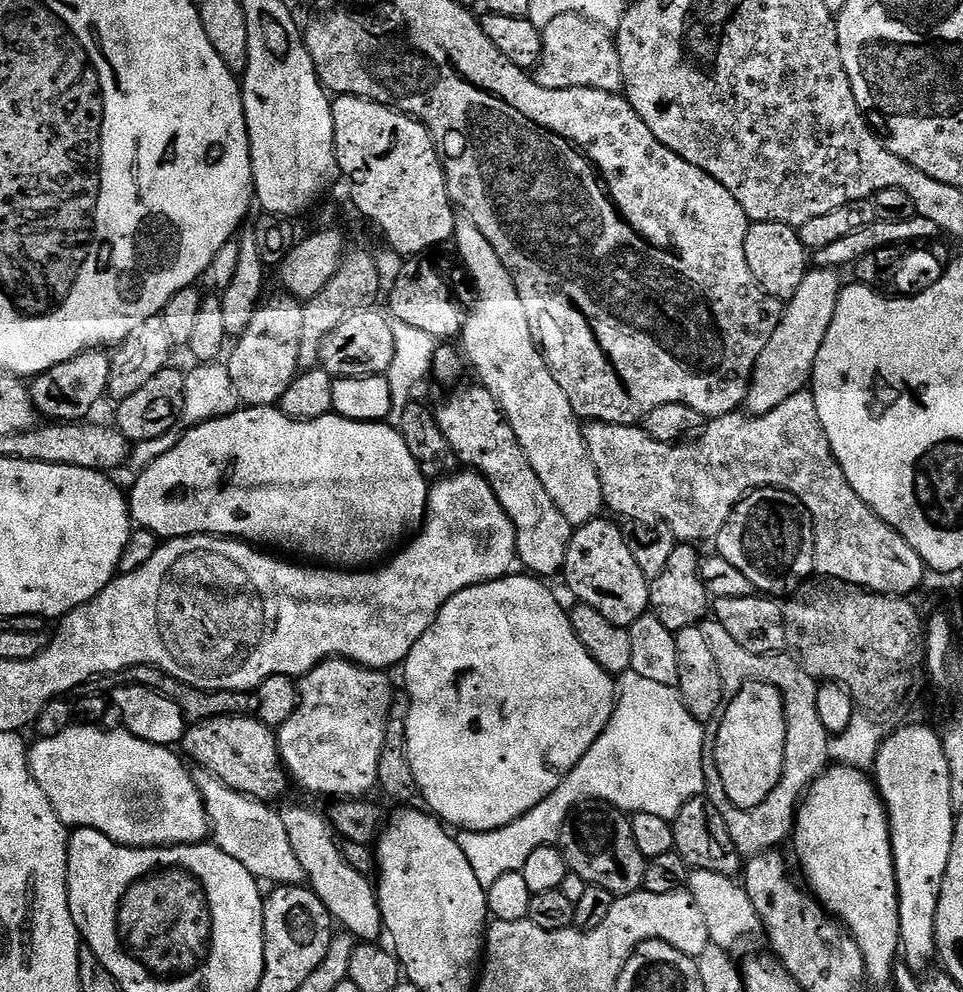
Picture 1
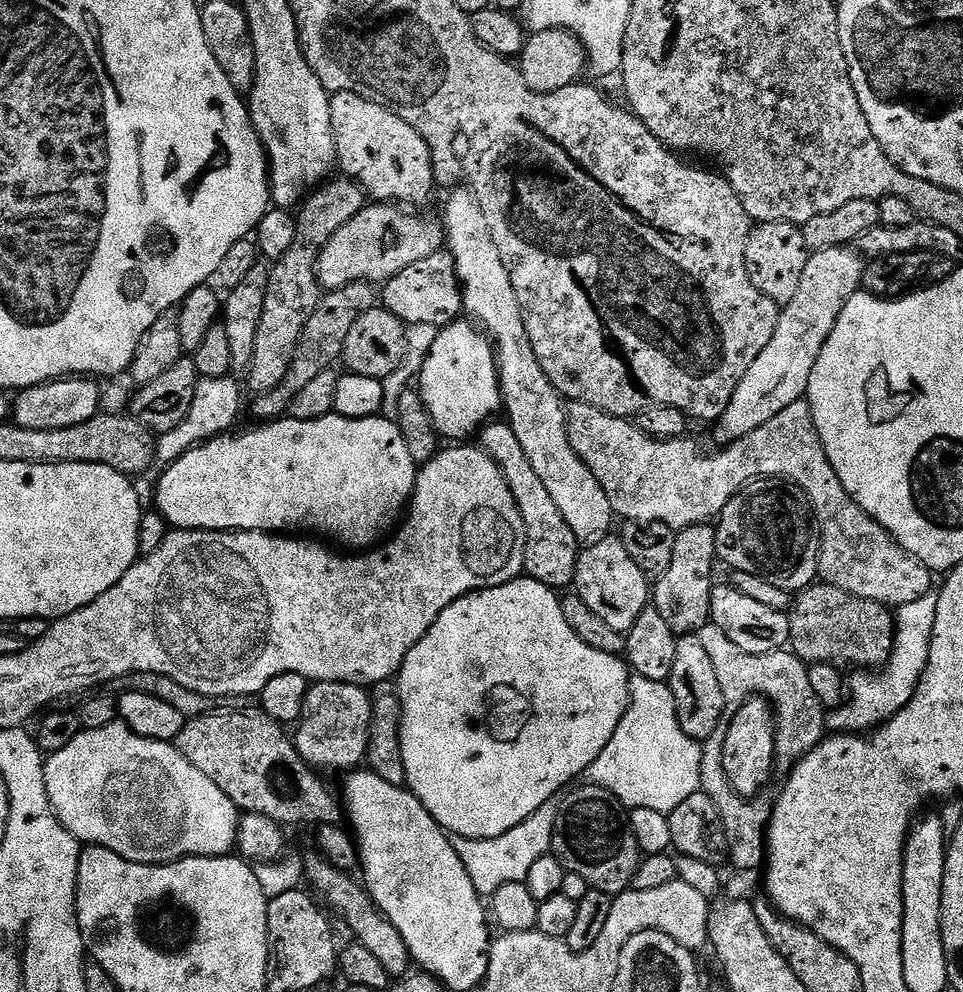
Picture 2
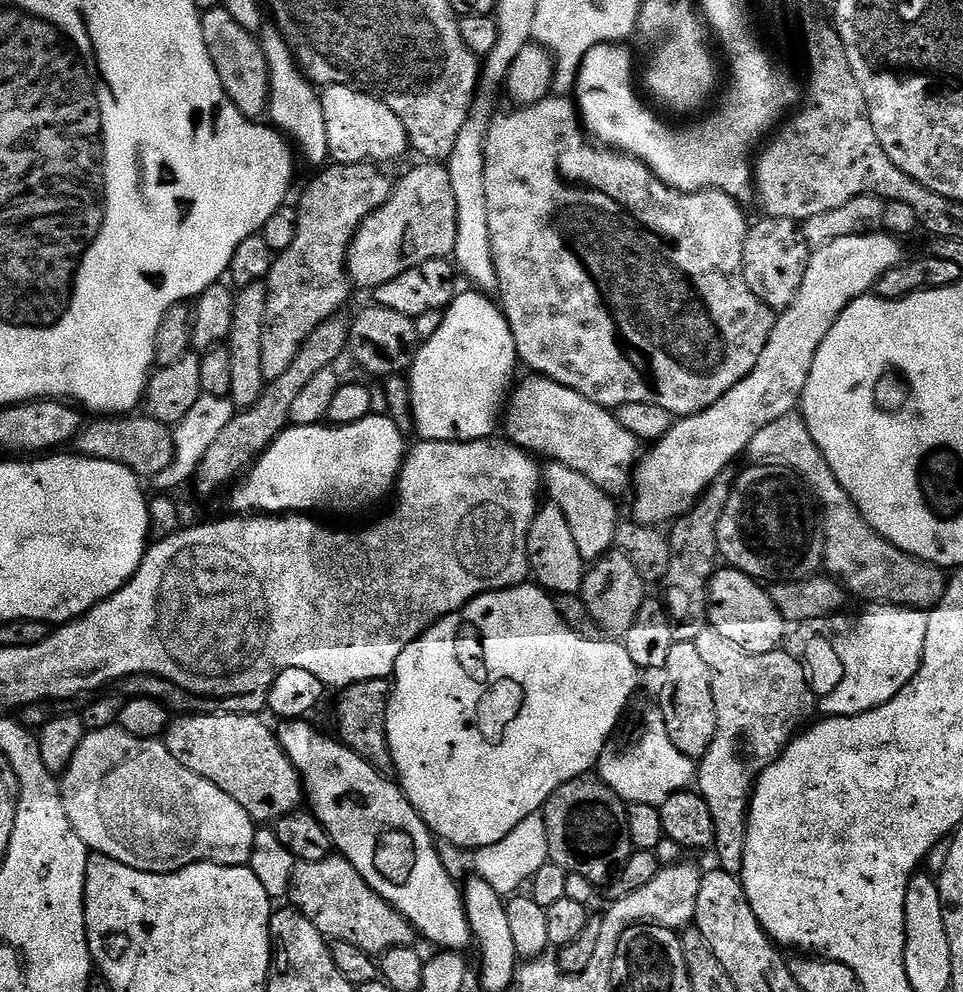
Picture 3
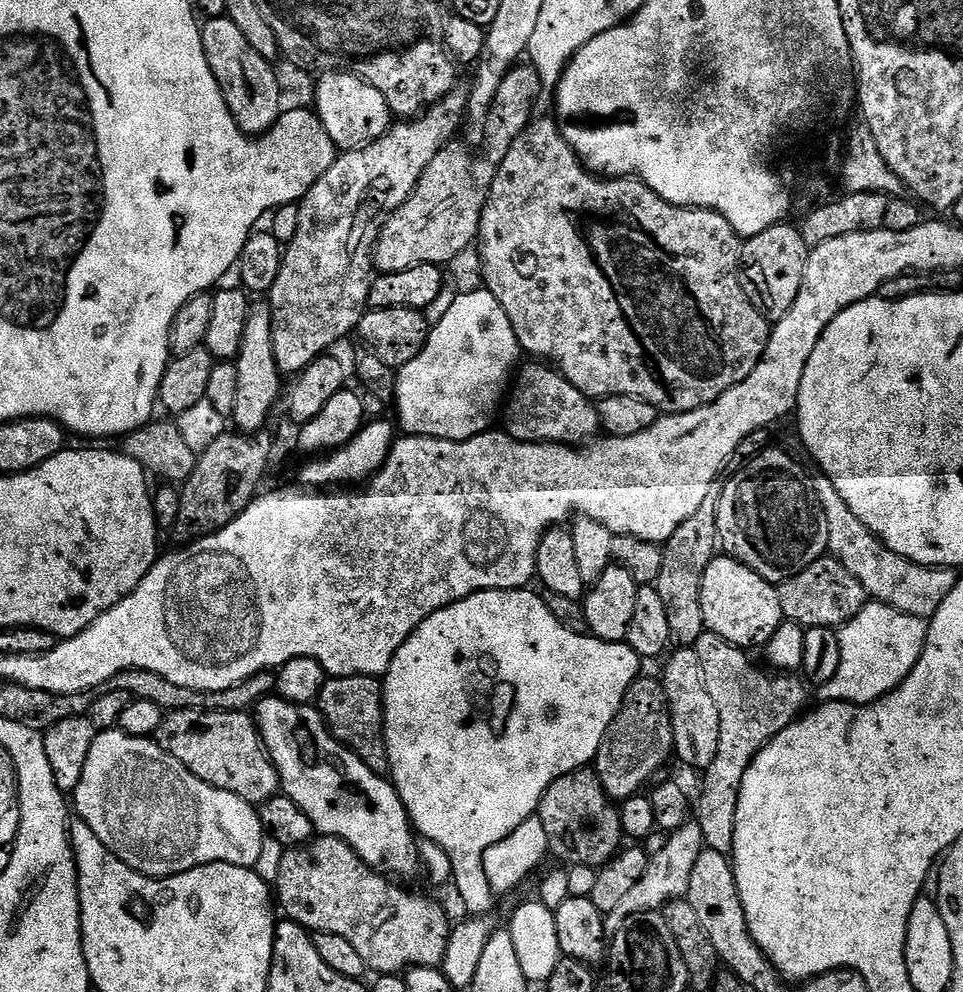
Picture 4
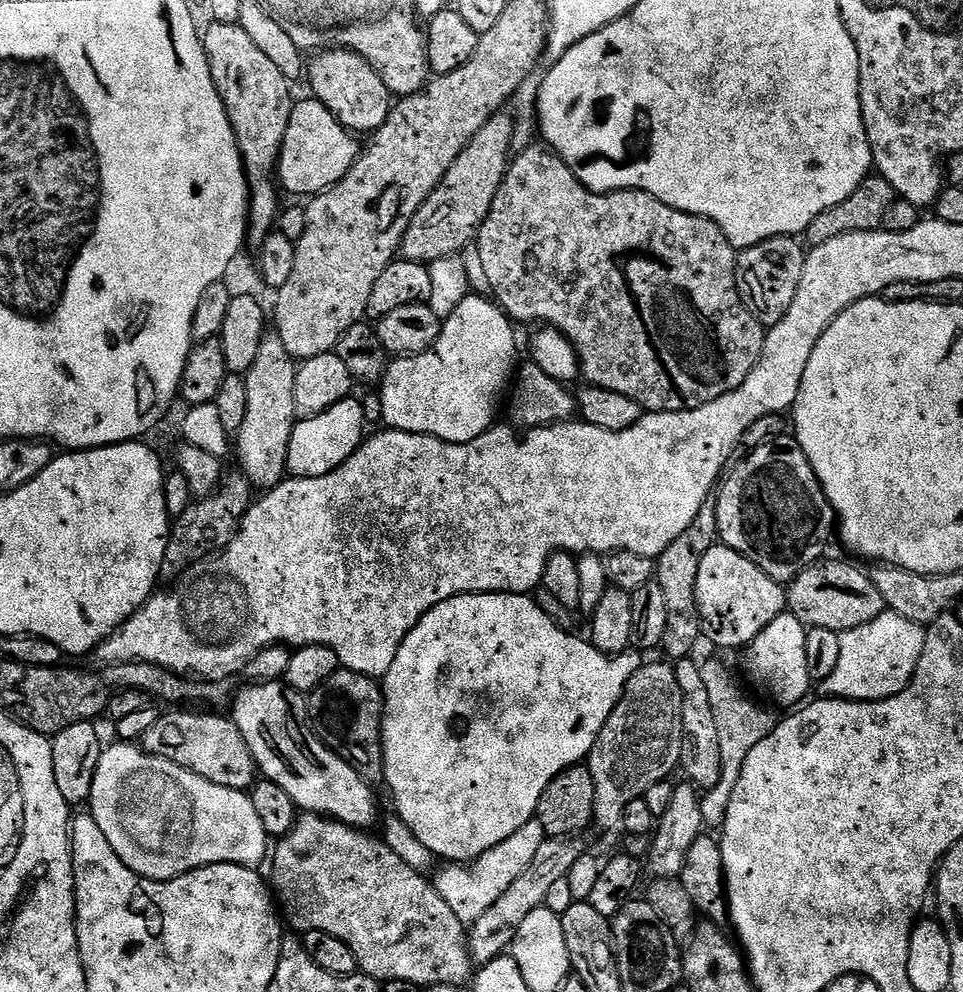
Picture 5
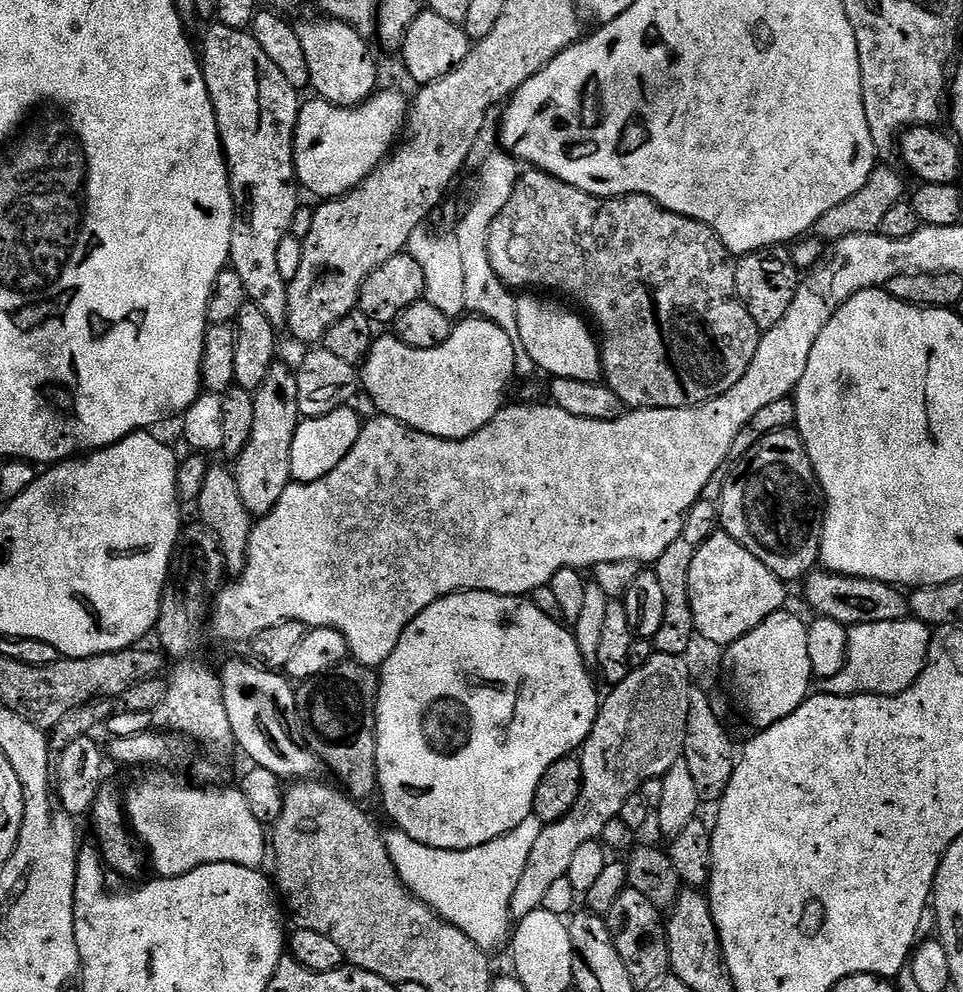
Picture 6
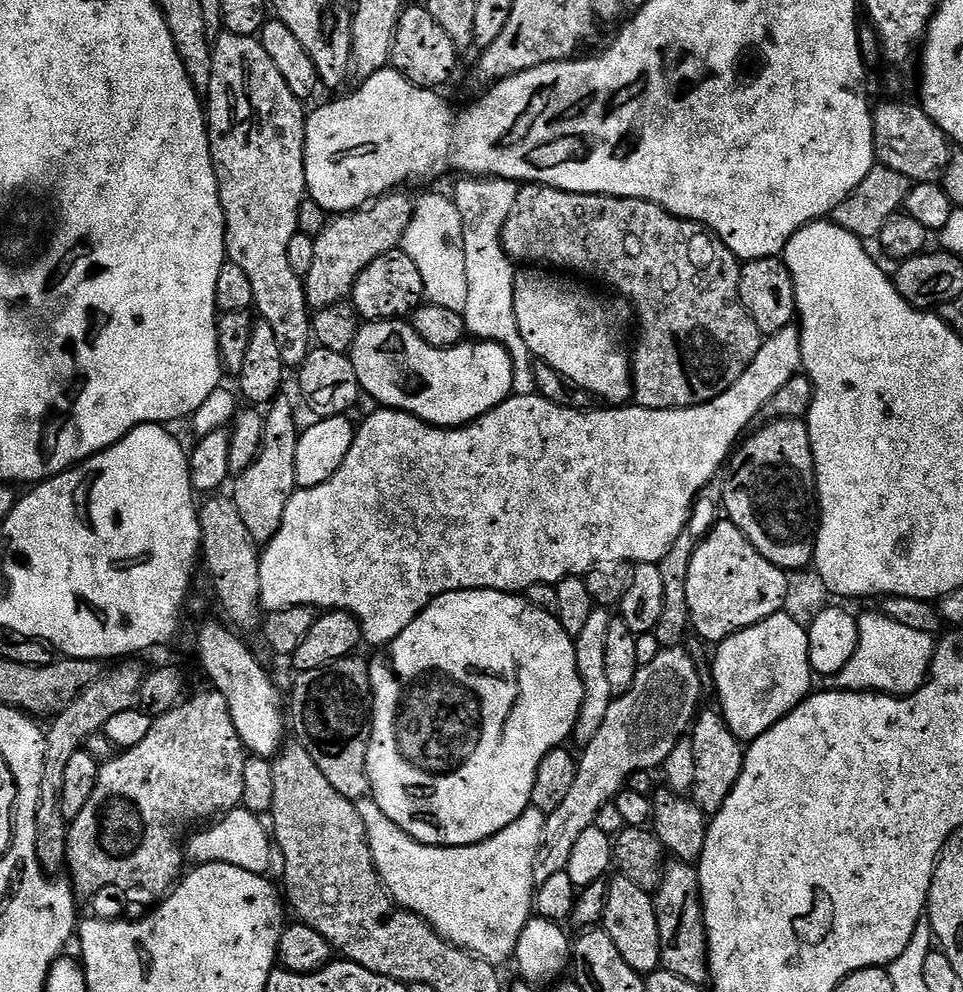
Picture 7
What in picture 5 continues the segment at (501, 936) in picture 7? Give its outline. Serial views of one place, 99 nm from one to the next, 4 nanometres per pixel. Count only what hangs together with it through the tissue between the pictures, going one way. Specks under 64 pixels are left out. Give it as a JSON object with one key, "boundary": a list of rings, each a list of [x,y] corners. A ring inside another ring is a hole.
{"boundary":[[[533,818],[526,822],[526,826],[522,826],[522,830],[510,834],[506,842],[486,850],[486,854],[471,861],[470,866],[445,863],[444,869],[434,876],[438,894],[442,894],[442,902],[446,902],[446,906],[458,914],[464,925],[475,924],[478,918],[482,918],[482,914],[486,914],[486,910],[490,910],[490,906],[494,906],[494,902],[498,902],[498,898],[502,898],[502,894],[506,894],[506,890],[510,890],[510,886],[514,886],[514,881],[521,876],[522,870],[526,870],[534,854],[538,854],[538,846],[542,846],[545,838],[542,822]]]}

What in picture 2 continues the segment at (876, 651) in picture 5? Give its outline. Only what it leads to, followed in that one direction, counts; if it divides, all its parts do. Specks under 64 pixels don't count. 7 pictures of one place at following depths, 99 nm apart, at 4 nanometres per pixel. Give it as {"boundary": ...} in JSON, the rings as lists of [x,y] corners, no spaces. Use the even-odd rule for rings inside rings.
{"boundary":[[[929,594],[918,602],[906,602],[895,609],[896,638],[892,653],[879,670],[856,670],[846,684],[846,699],[838,708],[827,713],[826,728],[832,734],[863,734],[879,728],[891,718],[910,698],[914,698],[918,682],[926,670],[930,642],[934,634],[934,618],[938,614],[938,595]]]}

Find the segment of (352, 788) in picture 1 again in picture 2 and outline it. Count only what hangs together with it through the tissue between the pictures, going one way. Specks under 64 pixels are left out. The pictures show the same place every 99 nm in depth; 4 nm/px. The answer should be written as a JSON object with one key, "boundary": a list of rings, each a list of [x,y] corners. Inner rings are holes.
{"boundary":[[[322,680],[309,687],[304,703],[306,711],[294,728],[296,749],[309,768],[329,768],[344,774],[365,763],[372,731],[372,701],[369,689],[358,684]]]}

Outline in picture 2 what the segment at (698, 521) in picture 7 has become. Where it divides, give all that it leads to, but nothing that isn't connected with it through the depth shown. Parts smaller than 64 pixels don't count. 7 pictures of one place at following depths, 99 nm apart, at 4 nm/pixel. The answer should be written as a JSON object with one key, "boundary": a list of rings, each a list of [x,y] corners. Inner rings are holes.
{"boundary":[[[711,523],[695,524],[676,532],[674,555],[666,574],[654,584],[654,607],[675,632],[677,637],[699,633],[700,627],[709,623],[712,615],[712,571],[718,565],[716,555],[716,530]]]}

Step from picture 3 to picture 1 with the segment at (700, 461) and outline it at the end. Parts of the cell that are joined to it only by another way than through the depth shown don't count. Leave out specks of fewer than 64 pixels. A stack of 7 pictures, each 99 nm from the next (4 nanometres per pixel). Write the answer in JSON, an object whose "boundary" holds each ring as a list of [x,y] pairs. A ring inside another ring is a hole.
{"boundary":[[[813,267],[802,278],[802,286],[798,286],[794,298],[790,298],[784,304],[784,312],[780,316],[778,330],[774,330],[770,342],[766,342],[766,350],[762,350],[762,358],[758,358],[752,381],[748,387],[746,408],[749,413],[760,415],[774,410],[774,406],[782,406],[786,398],[805,391],[809,387],[812,372],[816,369],[818,350],[822,350],[822,342],[826,342],[826,334],[834,324],[834,314],[842,291],[840,276],[839,271],[831,268]]]}

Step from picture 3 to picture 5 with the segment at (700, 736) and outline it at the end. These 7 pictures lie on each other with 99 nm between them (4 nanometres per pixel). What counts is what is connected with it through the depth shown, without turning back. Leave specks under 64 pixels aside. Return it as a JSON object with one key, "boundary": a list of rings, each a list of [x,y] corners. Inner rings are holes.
{"boundary":[[[693,659],[675,661],[678,686],[682,690],[682,754],[680,768],[687,779],[697,789],[707,790],[719,782],[722,774],[722,757],[718,744],[717,725],[714,713],[710,708],[709,695],[706,694],[705,683],[702,682],[700,664]]]}

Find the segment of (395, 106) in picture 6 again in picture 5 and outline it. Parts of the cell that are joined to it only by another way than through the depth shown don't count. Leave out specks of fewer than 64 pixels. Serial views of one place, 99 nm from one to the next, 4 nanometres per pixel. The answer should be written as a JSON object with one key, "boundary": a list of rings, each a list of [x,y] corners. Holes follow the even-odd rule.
{"boundary":[[[297,99],[293,103],[278,165],[279,187],[287,195],[289,192],[292,196],[303,198],[319,196],[321,192],[334,187],[356,165],[356,157],[362,151],[361,145],[356,145],[357,137],[343,128],[338,118],[334,118],[334,114],[326,110],[320,100],[307,99]]]}

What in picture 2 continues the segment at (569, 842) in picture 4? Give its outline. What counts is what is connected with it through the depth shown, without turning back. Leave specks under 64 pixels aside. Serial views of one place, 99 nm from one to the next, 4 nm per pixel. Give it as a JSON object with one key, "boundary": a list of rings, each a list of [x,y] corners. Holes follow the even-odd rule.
{"boundary":[[[591,782],[584,783],[576,786],[581,786],[581,788],[573,787],[571,790],[565,791],[562,796],[564,801],[561,799],[557,803],[558,818],[554,822],[552,852],[564,863],[565,873],[578,874],[579,877],[586,880],[589,888],[597,888],[615,898],[621,892],[627,892],[632,888],[632,879],[642,859],[638,838],[634,838],[634,830],[630,830],[628,812],[620,799],[614,794],[610,794],[610,790],[606,790],[602,786]]]}

